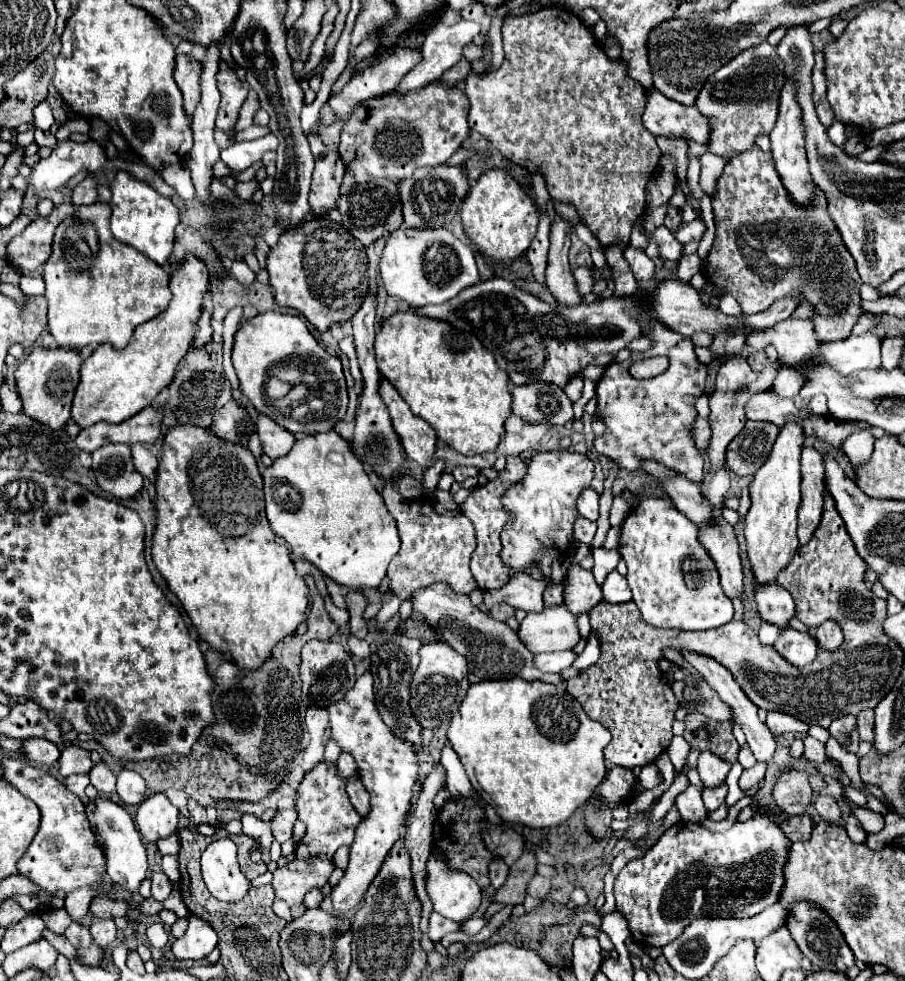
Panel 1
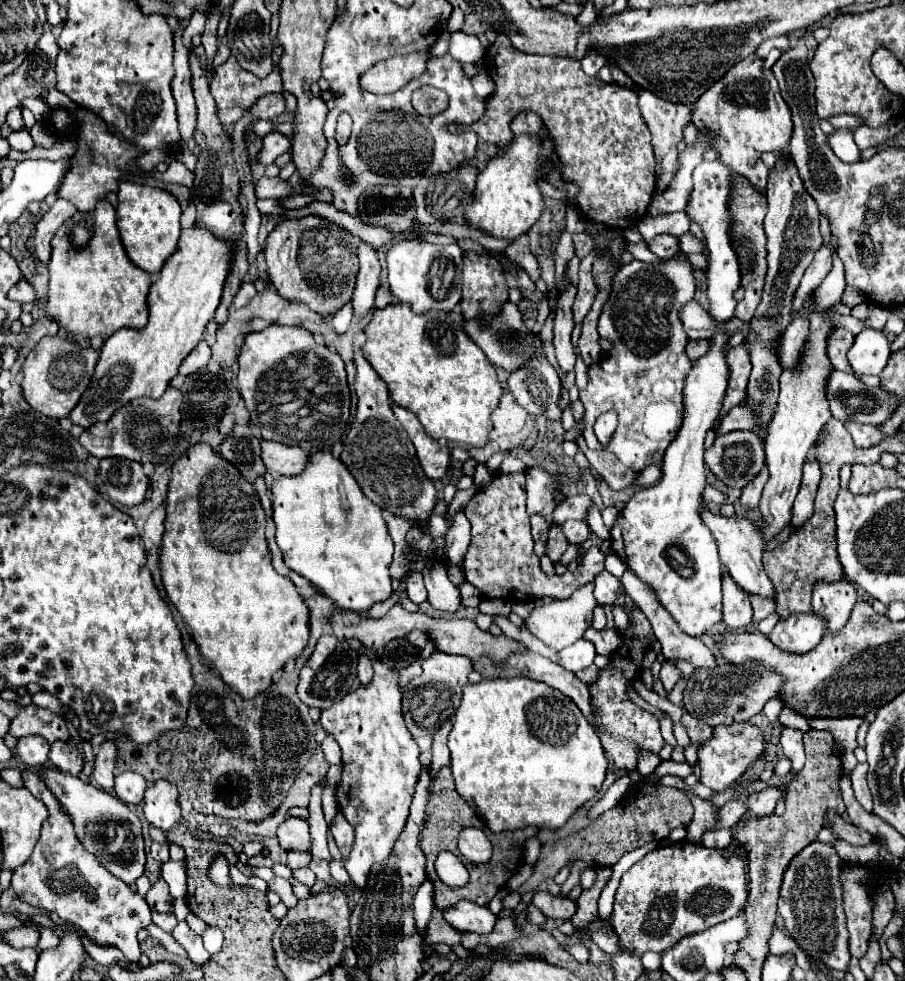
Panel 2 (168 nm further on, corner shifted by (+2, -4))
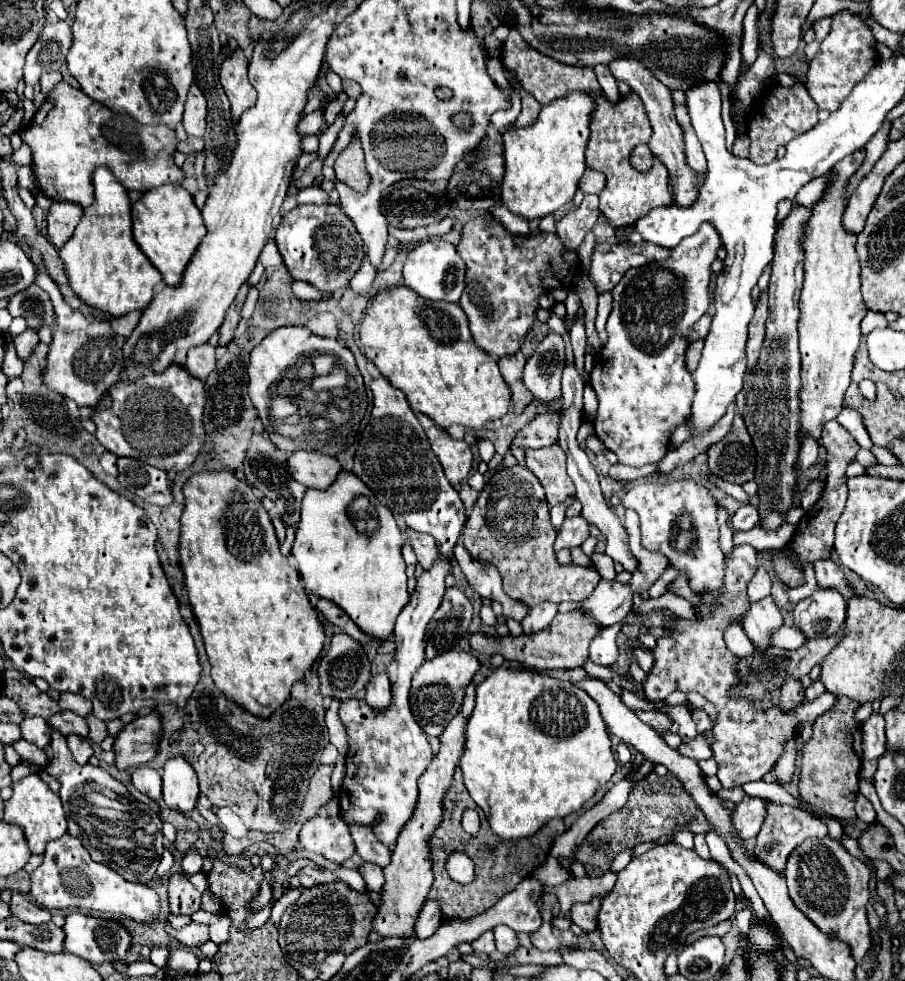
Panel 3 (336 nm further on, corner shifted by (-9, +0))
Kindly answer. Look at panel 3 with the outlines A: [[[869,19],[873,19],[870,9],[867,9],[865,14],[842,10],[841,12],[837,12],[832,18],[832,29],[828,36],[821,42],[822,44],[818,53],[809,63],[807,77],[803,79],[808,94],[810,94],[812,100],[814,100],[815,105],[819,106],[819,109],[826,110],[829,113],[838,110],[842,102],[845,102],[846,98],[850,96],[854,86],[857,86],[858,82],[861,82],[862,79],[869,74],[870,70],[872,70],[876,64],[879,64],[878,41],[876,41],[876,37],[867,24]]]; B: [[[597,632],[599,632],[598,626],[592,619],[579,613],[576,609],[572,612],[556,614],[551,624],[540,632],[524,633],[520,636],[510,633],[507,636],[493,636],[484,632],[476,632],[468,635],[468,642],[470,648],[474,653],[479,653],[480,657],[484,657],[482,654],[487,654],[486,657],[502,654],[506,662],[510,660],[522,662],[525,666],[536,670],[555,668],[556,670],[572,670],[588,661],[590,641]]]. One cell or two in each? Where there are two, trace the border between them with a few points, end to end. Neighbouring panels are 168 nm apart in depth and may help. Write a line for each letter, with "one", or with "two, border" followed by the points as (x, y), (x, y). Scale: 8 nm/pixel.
A: one
B: one

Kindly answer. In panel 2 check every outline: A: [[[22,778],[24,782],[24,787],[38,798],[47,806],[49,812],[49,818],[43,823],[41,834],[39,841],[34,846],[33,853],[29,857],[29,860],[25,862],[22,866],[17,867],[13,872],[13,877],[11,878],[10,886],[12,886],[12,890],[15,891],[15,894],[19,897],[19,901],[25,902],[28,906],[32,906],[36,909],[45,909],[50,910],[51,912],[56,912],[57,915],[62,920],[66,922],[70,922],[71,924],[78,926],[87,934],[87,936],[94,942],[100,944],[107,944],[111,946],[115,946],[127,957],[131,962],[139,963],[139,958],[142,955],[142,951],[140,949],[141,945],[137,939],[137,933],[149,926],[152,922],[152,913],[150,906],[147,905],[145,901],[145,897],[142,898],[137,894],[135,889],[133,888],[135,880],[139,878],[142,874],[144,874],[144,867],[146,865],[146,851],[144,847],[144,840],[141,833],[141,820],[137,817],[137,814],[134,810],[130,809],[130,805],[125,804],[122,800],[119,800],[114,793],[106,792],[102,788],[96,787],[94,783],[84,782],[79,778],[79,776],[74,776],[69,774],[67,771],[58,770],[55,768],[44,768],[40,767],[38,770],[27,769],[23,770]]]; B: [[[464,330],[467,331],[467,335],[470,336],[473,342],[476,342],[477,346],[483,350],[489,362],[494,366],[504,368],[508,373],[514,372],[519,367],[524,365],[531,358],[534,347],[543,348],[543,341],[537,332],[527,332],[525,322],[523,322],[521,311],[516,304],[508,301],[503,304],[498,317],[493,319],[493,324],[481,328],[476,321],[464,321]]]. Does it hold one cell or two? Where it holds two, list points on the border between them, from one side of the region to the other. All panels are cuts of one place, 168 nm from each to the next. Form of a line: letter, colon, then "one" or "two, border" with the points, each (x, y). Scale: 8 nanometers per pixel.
A: two, border (37, 770), (38, 777), (70, 819), (78, 842), (106, 869), (132, 887)
B: one

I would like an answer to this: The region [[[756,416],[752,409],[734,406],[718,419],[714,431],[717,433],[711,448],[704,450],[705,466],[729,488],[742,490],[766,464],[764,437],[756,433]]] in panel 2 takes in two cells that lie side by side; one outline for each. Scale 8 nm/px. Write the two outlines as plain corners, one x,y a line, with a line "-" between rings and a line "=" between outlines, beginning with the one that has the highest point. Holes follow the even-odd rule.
741,405
728,410
727,414
718,419
718,423
714,427
717,436
723,436
735,430
754,431
755,429
756,416
752,409
744,408
=
735,430
723,436
716,436
711,448
704,450
705,466
729,488
742,490
766,464
764,437
756,431

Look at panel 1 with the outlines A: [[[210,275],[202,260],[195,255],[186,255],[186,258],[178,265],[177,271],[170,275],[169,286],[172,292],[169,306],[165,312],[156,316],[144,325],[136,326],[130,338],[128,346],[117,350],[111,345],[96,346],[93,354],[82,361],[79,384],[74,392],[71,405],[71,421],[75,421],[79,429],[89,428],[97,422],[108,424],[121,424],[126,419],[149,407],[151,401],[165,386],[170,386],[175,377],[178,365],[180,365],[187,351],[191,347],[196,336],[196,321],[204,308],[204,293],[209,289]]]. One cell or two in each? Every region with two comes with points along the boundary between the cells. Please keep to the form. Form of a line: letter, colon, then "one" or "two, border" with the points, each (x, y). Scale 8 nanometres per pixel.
A: one

